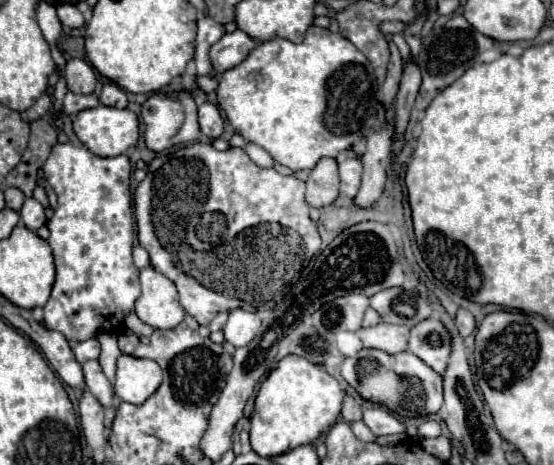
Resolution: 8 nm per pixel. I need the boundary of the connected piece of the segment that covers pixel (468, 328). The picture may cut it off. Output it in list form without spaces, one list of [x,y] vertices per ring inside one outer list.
[[[458,309],[458,315],[456,315],[456,327],[460,331],[462,337],[468,337],[476,331],[476,321],[474,321],[474,315],[466,309]]]

